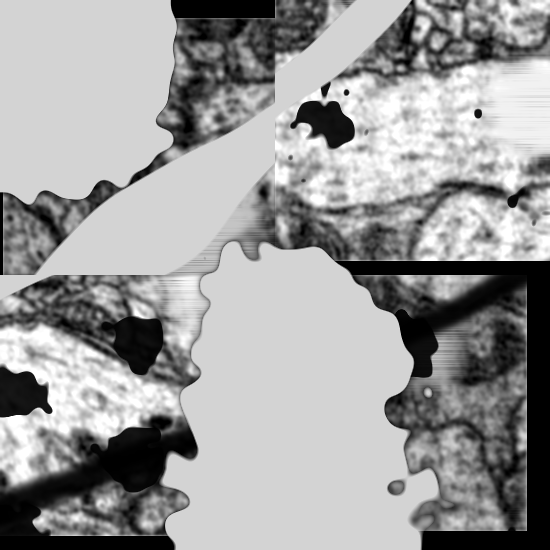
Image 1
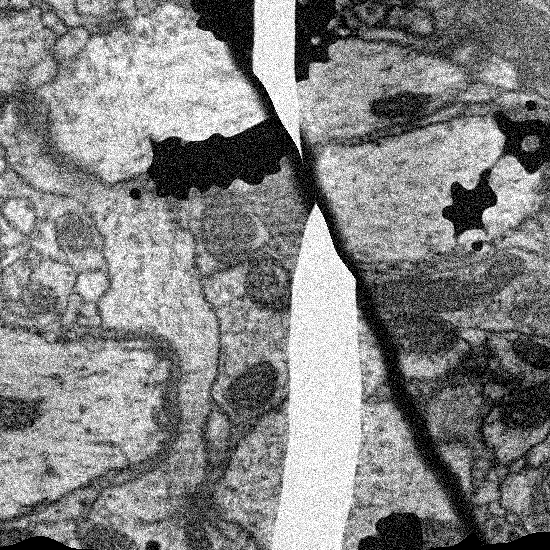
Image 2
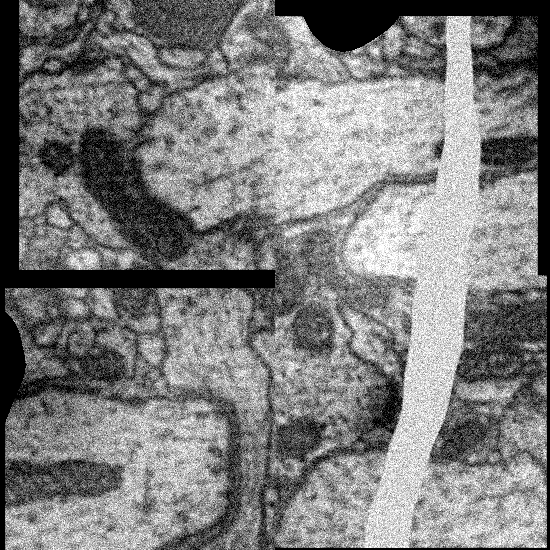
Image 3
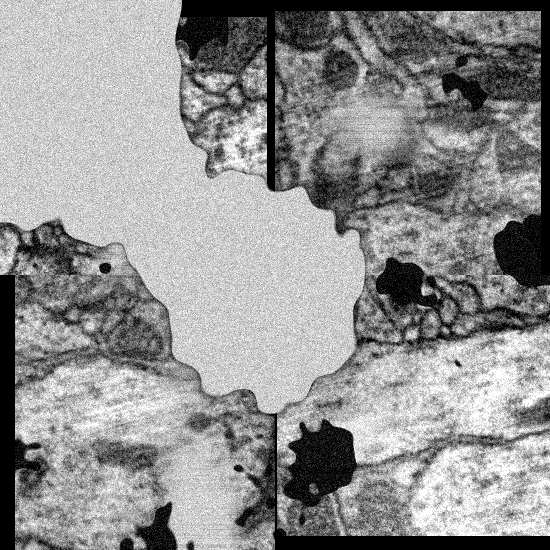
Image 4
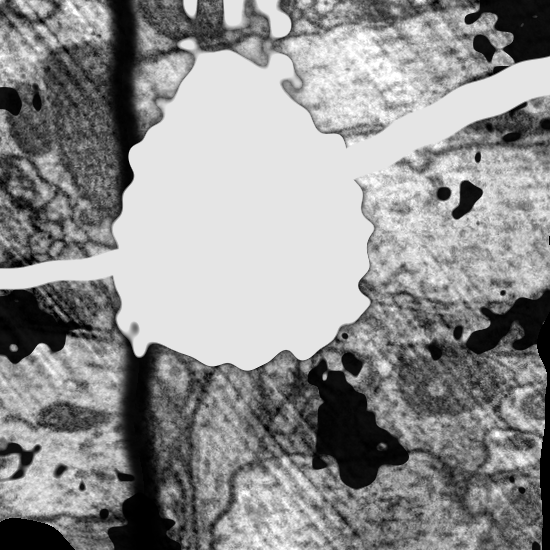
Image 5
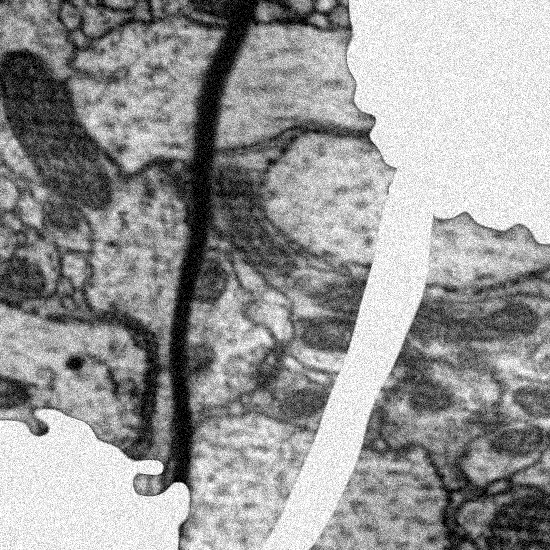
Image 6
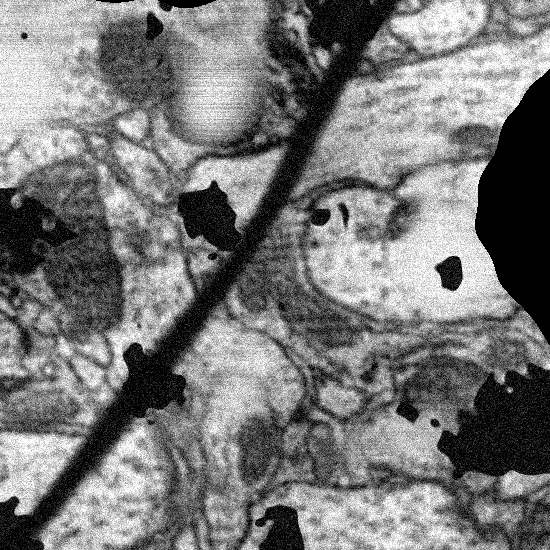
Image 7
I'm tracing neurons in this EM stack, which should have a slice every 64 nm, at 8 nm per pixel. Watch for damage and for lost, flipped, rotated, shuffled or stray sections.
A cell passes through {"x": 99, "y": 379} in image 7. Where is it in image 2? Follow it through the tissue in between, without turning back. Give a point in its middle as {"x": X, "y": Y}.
{"x": 92, "y": 285}

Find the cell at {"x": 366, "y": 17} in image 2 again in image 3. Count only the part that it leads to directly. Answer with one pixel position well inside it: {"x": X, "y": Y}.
{"x": 419, "y": 49}

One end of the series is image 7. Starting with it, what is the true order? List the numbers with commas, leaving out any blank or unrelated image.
7, 5, 1, 4, 6, 3, 2

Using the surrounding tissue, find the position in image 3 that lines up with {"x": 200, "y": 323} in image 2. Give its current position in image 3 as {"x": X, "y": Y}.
{"x": 251, "y": 388}

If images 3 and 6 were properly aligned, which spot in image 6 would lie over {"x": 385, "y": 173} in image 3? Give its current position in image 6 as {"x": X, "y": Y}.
{"x": 296, "y": 121}

